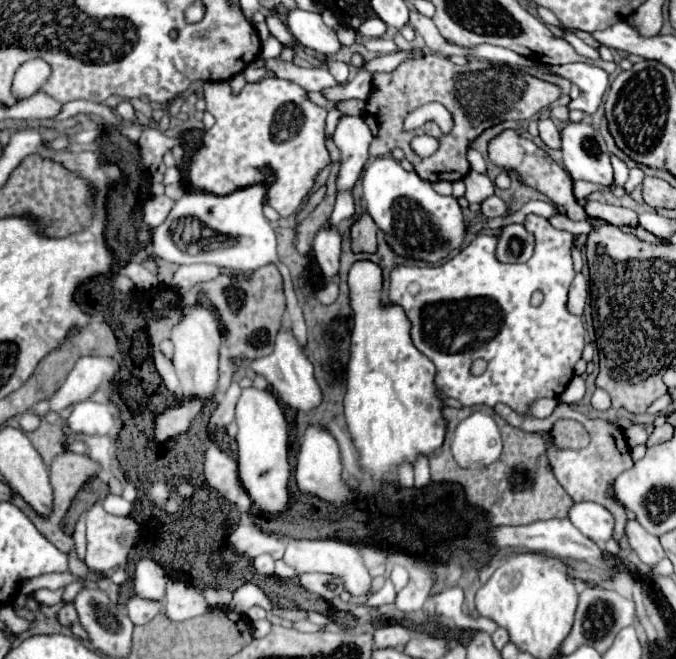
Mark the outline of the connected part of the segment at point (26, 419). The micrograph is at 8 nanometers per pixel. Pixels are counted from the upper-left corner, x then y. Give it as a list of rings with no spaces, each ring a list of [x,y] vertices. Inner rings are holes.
[[[27,410],[19,416],[19,424],[21,424],[21,430],[23,432],[33,432],[39,424],[41,424],[41,418],[37,416],[35,410]]]

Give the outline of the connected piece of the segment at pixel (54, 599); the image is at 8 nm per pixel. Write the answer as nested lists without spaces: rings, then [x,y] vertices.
[[[35,590],[33,594],[31,594],[31,598],[43,608],[43,606],[53,606],[53,604],[57,604],[59,600],[61,600],[61,592],[59,590]]]

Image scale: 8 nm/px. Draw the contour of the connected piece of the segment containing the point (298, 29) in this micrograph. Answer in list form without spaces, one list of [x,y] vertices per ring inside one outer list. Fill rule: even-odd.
[[[293,8],[287,12],[285,24],[291,30],[291,34],[307,48],[323,52],[327,56],[335,54],[341,48],[335,32],[323,22],[319,12],[307,12],[307,10]]]

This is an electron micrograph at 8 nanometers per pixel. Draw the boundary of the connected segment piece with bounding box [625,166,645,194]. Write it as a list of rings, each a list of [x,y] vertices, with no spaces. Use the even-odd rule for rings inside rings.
[[[631,168],[631,174],[629,174],[629,180],[627,180],[627,184],[625,184],[625,190],[627,190],[627,194],[631,194],[633,192],[633,188],[637,186],[637,184],[641,184],[643,182],[643,178],[645,178],[645,172],[641,170],[641,168]]]

